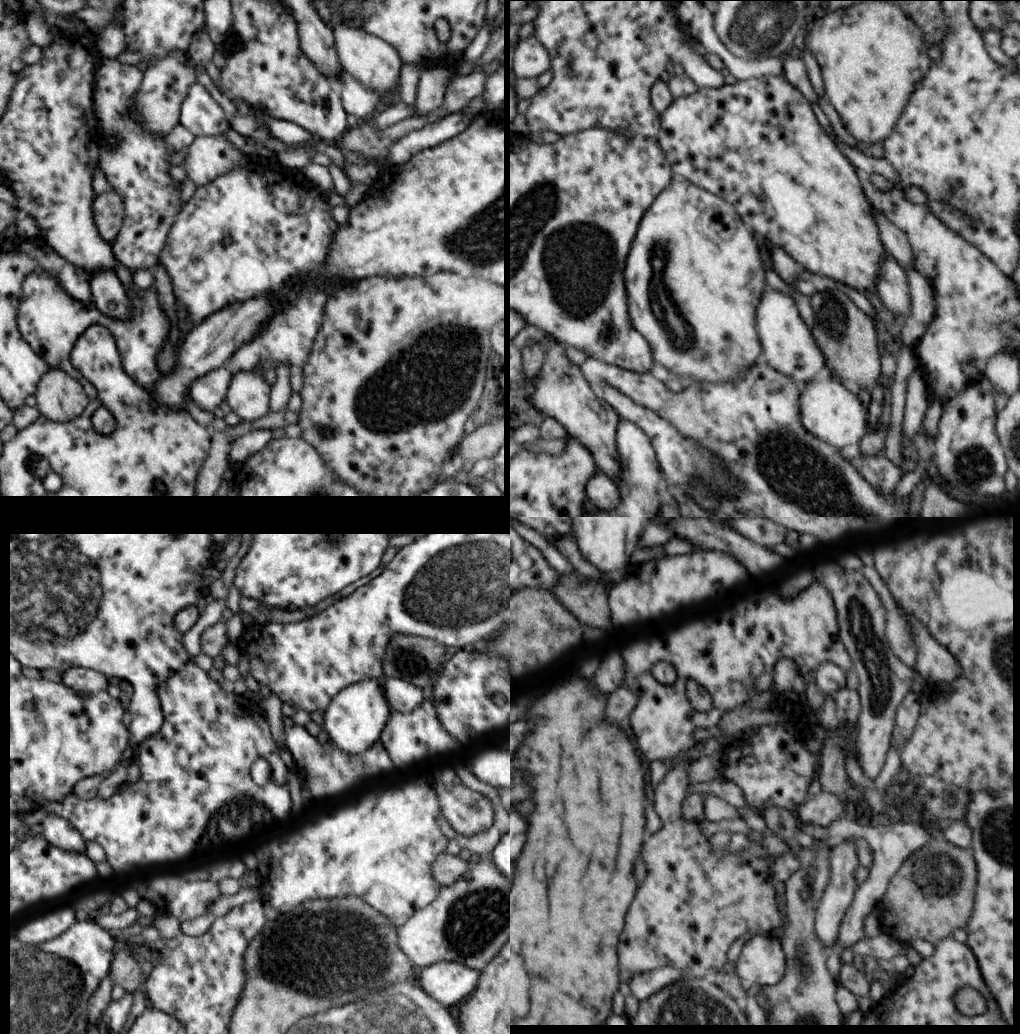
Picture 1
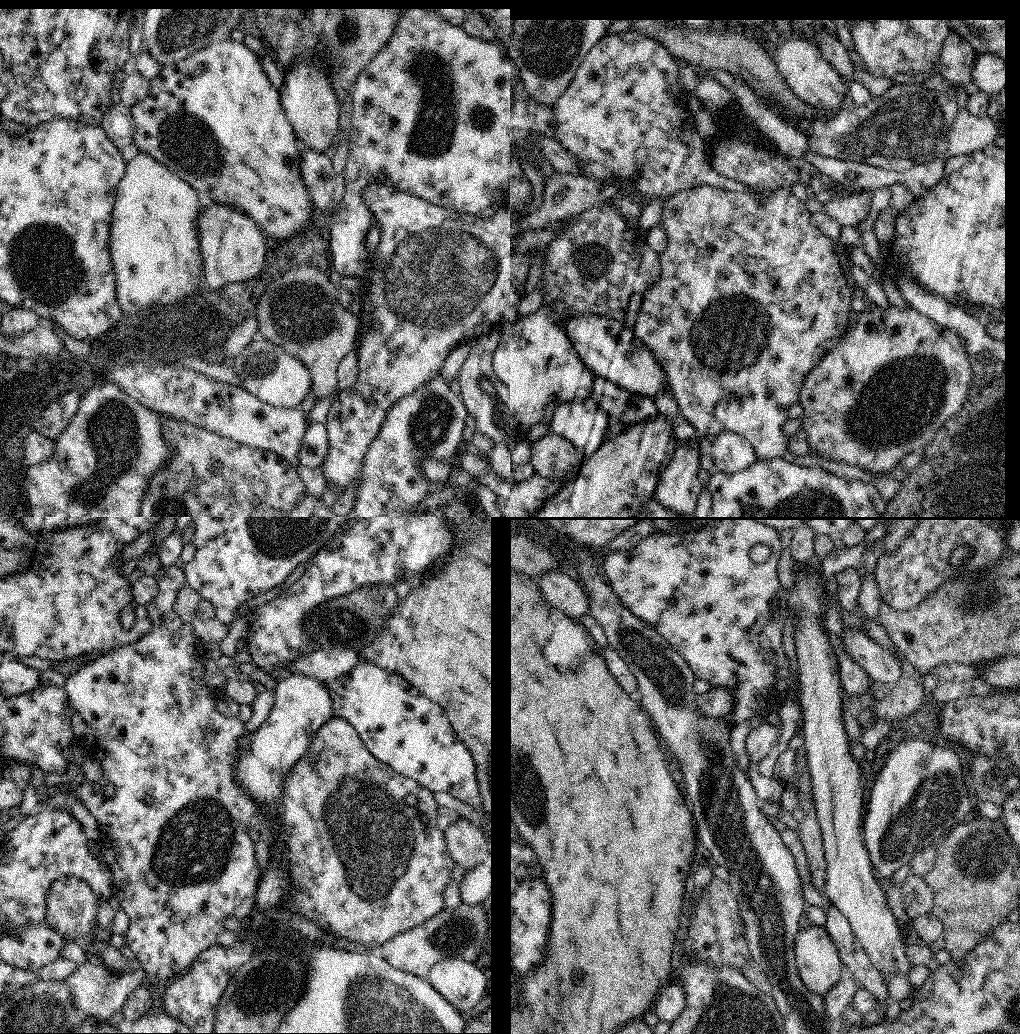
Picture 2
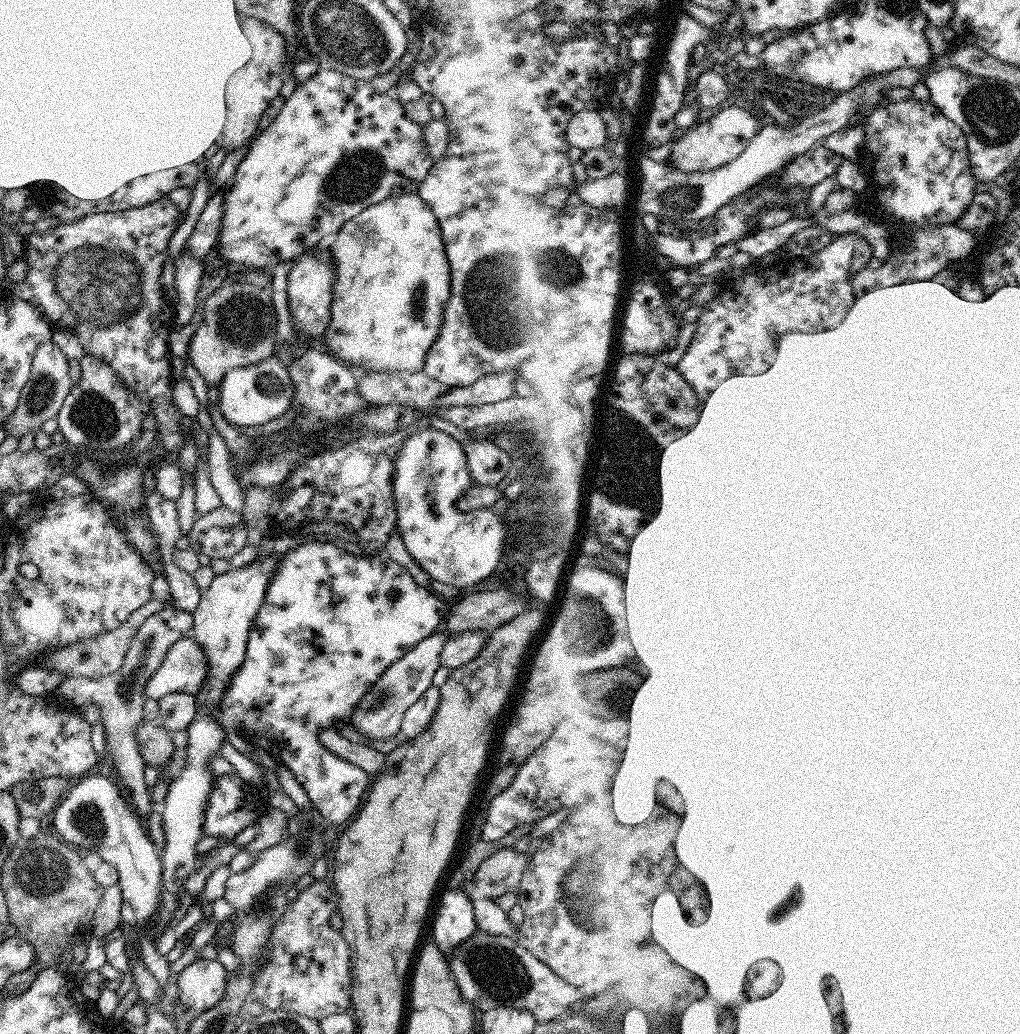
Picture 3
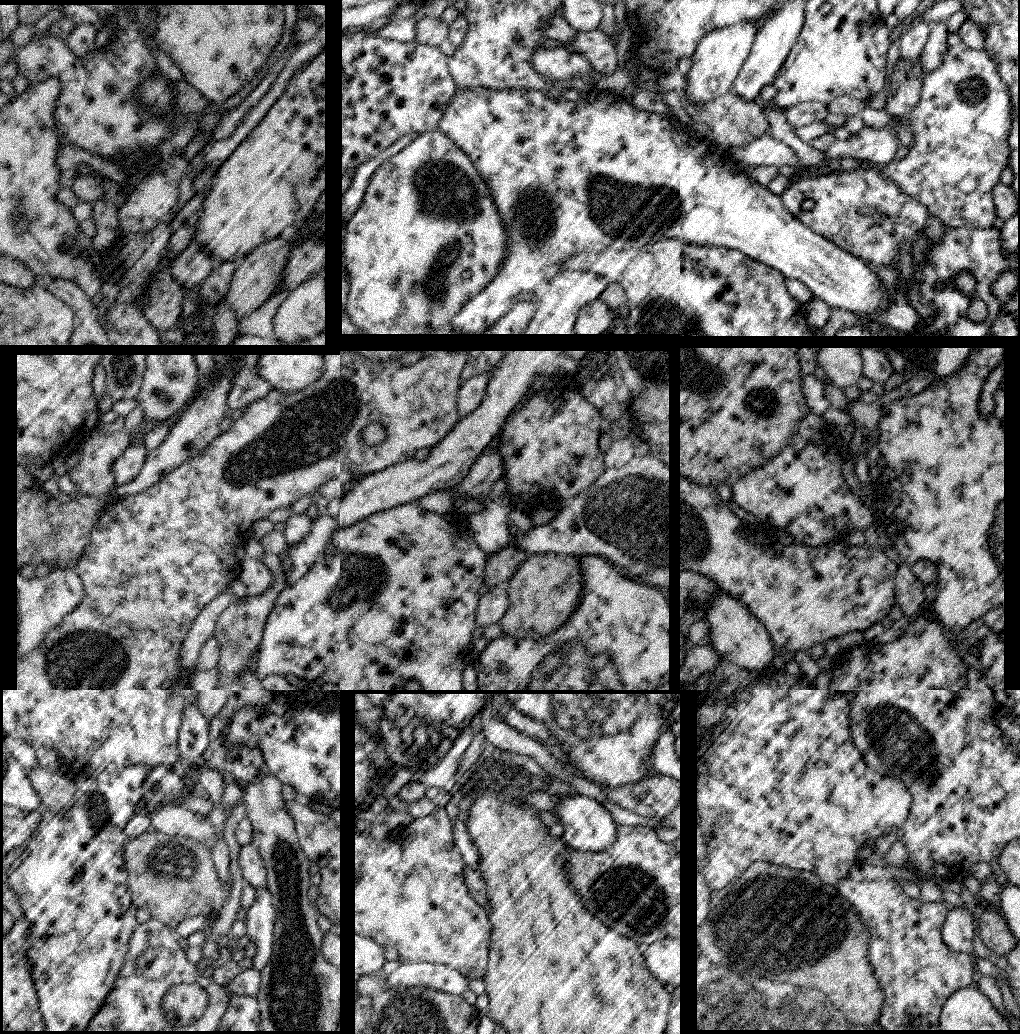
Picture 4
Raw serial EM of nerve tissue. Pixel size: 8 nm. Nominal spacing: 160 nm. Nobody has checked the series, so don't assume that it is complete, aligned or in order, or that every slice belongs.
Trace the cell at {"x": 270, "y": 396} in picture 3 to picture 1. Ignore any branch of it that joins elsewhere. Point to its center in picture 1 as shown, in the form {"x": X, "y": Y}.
{"x": 832, "y": 412}

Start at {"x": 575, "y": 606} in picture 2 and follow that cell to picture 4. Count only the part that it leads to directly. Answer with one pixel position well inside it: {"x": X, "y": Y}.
{"x": 493, "y": 604}

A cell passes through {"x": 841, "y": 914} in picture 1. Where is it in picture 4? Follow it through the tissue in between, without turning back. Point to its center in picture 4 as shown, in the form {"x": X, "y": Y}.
{"x": 260, "y": 924}

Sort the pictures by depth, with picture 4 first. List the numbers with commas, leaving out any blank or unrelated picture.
4, 1, 3, 2

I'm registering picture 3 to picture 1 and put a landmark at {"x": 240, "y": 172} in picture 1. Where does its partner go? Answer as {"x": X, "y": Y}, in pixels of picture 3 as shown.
{"x": 813, "y": 288}

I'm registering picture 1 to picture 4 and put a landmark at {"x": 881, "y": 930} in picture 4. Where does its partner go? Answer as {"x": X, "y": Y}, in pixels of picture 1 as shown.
{"x": 245, "y": 958}

